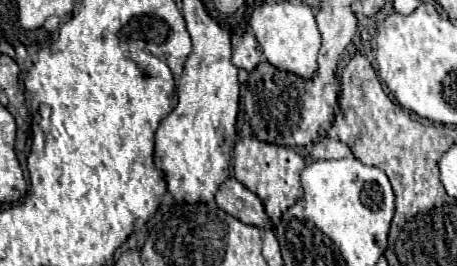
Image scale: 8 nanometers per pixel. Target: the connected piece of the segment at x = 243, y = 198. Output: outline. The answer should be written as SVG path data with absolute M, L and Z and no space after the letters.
M229 178L227 182L223 182L219 186L219 190L215 194L215 202L221 210L225 210L233 218L241 220L243 224L251 224L251 226L259 226L259 228L269 226L269 218L263 210L261 200L235 178Z

